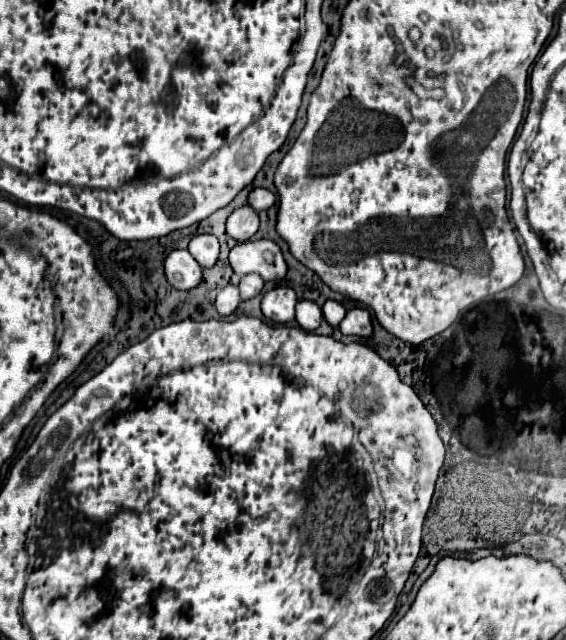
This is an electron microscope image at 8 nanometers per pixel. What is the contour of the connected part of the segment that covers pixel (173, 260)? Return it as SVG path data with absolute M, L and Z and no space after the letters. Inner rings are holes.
M174 249L164 259L168 283L180 291L190 291L202 281L202 267L186 249Z

